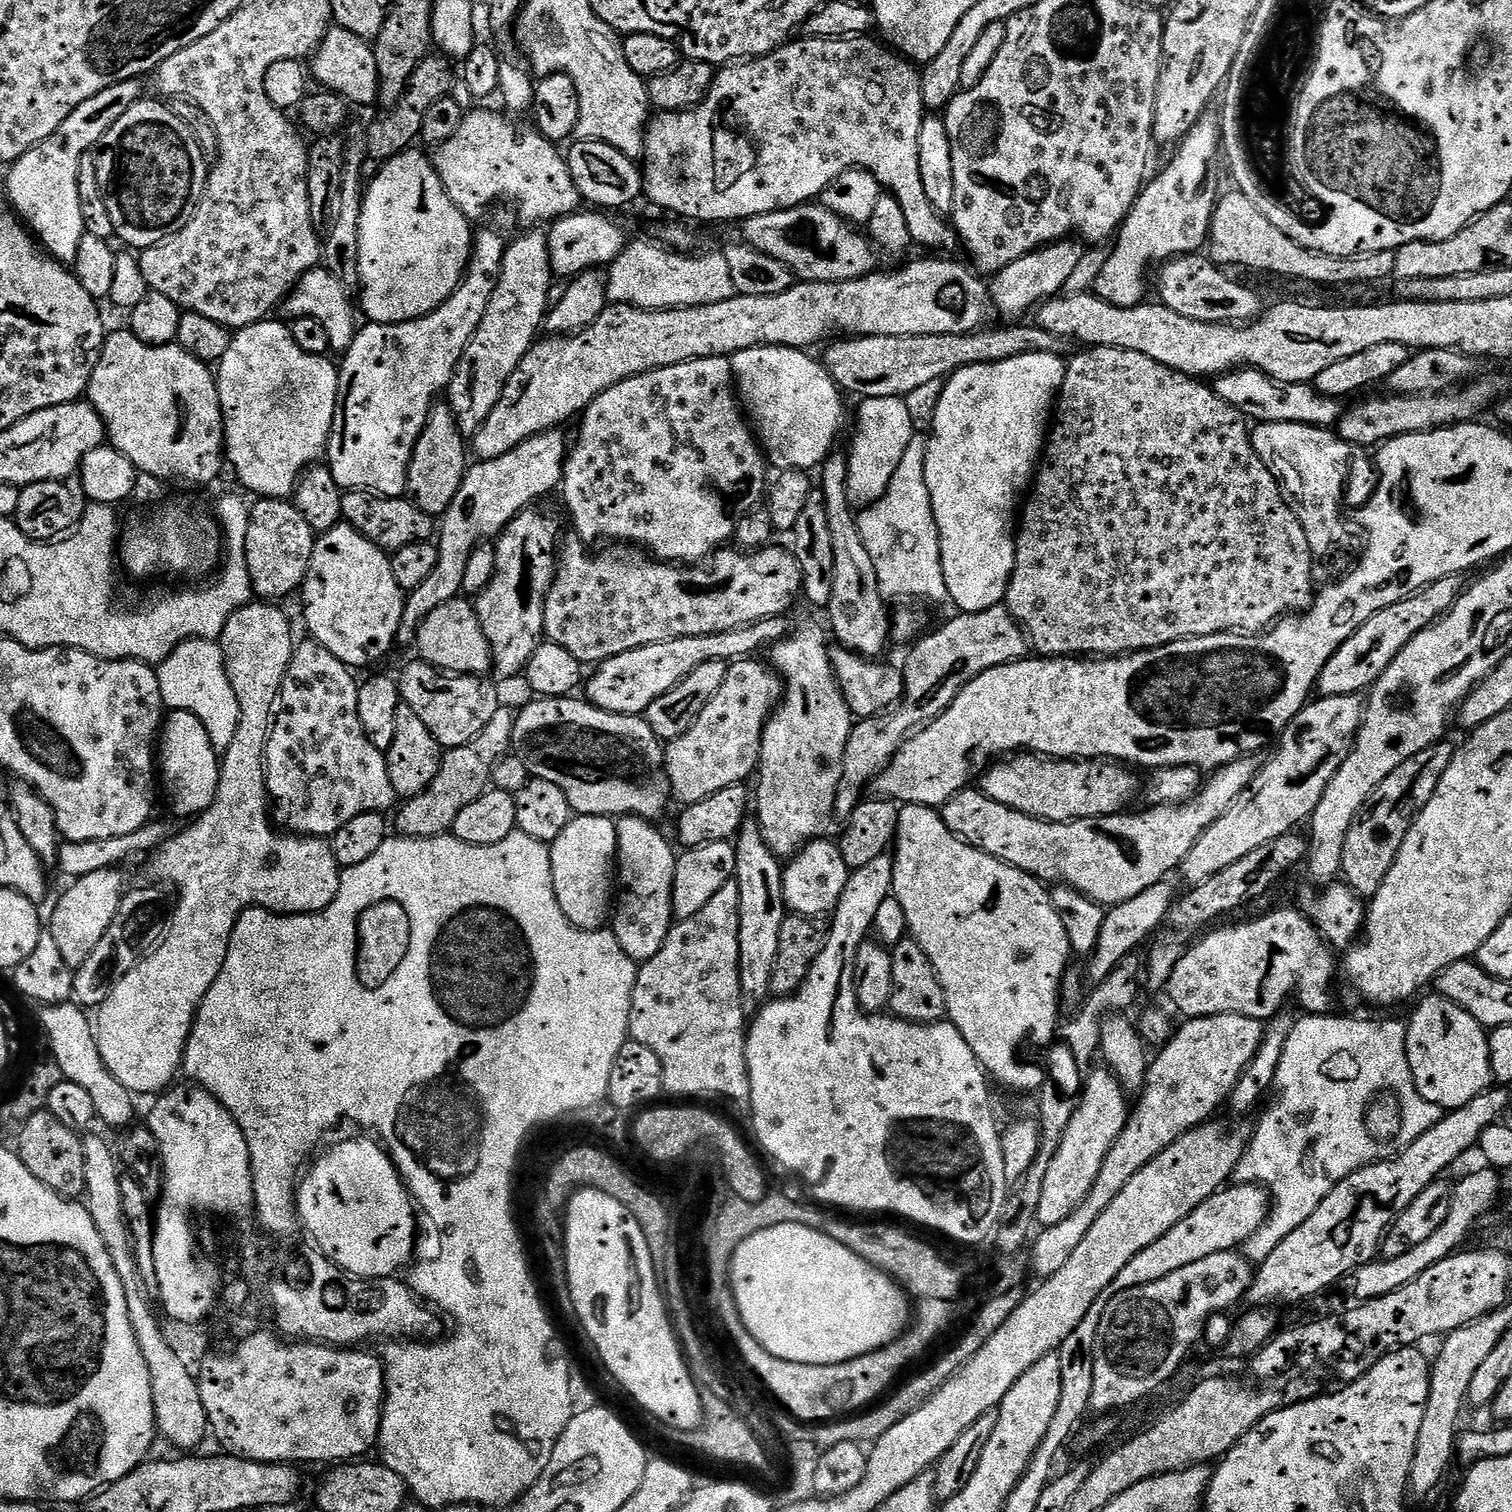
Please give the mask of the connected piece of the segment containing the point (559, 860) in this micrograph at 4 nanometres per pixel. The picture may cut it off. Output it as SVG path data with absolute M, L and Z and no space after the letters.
M573 815L566 830L562 830L562 834L558 834L558 838L550 845L550 862L555 896L566 918L569 918L571 924L578 929L584 929L587 932L601 931L608 920L614 892L614 877L617 871L616 820L610 816Z

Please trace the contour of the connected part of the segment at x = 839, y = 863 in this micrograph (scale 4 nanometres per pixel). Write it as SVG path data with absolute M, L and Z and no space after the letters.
M817 838L804 845L783 865L783 870L782 890L785 909L797 916L817 918L824 918L835 912L850 875L846 858L842 858L839 843L832 841L831 844L828 838Z

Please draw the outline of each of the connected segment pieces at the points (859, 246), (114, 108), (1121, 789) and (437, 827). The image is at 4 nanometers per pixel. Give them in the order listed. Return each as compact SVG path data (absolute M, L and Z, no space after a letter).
M809 202L807 204L799 204L793 208L787 208L786 210L778 210L777 212L771 212L770 214L758 214L757 216L751 216L750 219L743 221L739 225L742 235L743 243L749 244L754 250L758 250L762 254L770 254L770 258L778 258L778 262L785 264L789 270L791 270L793 277L799 278L801 281L809 280L810 282L846 282L847 280L861 280L863 276L868 276L872 272L877 271L878 264L876 264L876 256L878 257L878 249L871 239L863 231L857 230L849 221L844 217L834 214L830 209L824 207L819 202Z
M139 79L127 80L102 90L102 94L94 94L94 98L82 102L82 106L78 106L78 110L74 110L74 114L46 138L46 142L34 146L11 165L6 191L13 209L48 255L65 266L75 265L78 246L85 233L78 190L82 158L89 155L99 145L106 130L110 130L110 126L114 126L114 122L118 122L118 118L145 95L140 84L143 83Z
M1012 754L999 762L993 763L979 777L979 780L980 778L981 780L980 784L978 780L978 788L979 791L985 792L990 798L994 798L994 802L1002 802L1002 806L1010 806L1022 814L1033 816L1039 820L1062 822L1064 824L1068 820L1115 816L1123 813L1127 809L1124 807L1136 796L1136 776L1132 772L1135 771L1131 767L1125 766L1120 762L1109 762L1106 760L1054 760L1050 756Z
M502 706L498 714L490 718L490 723L482 729L482 734L478 734L478 738L466 742L466 746L447 749L441 755L440 769L438 774L434 774L434 782L430 782L430 786L426 786L422 794L405 799L399 805L395 813L395 831L410 838L430 838L451 833L452 823L456 821L458 814L462 814L462 810L466 810L466 806L470 806L470 802L478 799L489 787L497 760L509 755L515 721L513 709Z

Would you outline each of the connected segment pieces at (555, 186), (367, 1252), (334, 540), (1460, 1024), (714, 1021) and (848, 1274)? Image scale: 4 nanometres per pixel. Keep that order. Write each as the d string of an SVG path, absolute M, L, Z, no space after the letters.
M480 106L469 111L462 126L458 126L458 134L453 134L450 138L446 138L446 142L435 145L433 152L436 153L431 153L432 165L436 168L446 194L450 194L450 202L454 202L458 210L462 210L462 214L469 222L477 222L476 220L482 219L487 214L491 204L496 204L499 200L513 200L521 222L528 224L524 226L544 226L540 224L547 225L577 211L581 207L582 197L568 169L565 153L559 152L556 149L559 147L553 141L546 139L541 132L531 127L519 128L512 121L515 119L511 115L503 111L491 112L484 107L488 106Z
M360 1136L357 1140L344 1140L341 1144L334 1145L329 1152L321 1151L319 1155L311 1161L307 1171L303 1173L296 1190L296 1214L302 1228L305 1228L305 1230L316 1239L315 1247L326 1259L330 1262L334 1262L341 1272L346 1272L349 1277L359 1278L364 1282L372 1279L375 1281L377 1278L392 1278L399 1273L396 1272L399 1268L405 1267L404 1269L407 1269L414 1260L416 1237L418 1235L418 1212L414 1207L412 1197L408 1195L408 1188L404 1185L404 1180L400 1176L400 1172L394 1166L392 1157L388 1155L383 1143L377 1142L375 1139L372 1140L367 1140L366 1137Z
M338 523L316 537L314 554L310 558L310 570L304 579L304 624L308 627L307 635L316 640L334 658L353 670L364 668L367 664L376 664L397 643L404 613L406 593L394 582L394 570L389 553L374 546L358 530L346 523Z
M1439 994L1425 995L1407 1021L1406 1054L1418 1094L1442 1110L1466 1106L1487 1092L1493 1083L1489 1033L1462 1006Z
M735 879L726 882L698 914L694 914L685 920L676 920L672 928L668 931L666 942L654 958L643 961L639 965L634 982L634 994L630 1002L630 1018L628 1019L629 1037L642 1046L650 1046L654 1054L658 1054L658 1062L662 1062L662 1078L664 1079L664 1092L672 1096L725 1096L728 1100L740 1104L750 1101L750 1074L748 1073L748 1063L746 1062L746 1013L742 1002L742 986L740 985L740 975L738 974L738 886Z
M779 1224L762 1230L738 1245L730 1261L731 1286L746 1330L766 1351L783 1360L841 1364L859 1356L872 1356L898 1340L909 1327L909 1297L905 1289L887 1272L868 1264L842 1242L810 1226Z

